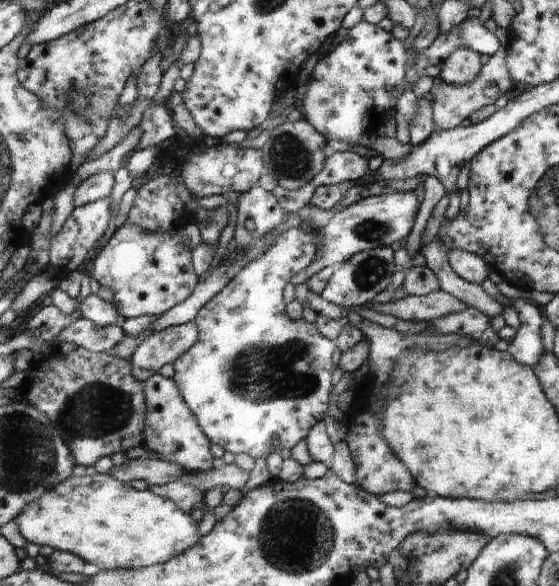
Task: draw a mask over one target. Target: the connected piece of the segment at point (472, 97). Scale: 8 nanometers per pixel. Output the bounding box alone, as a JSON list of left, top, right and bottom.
[433,28,514,130]

